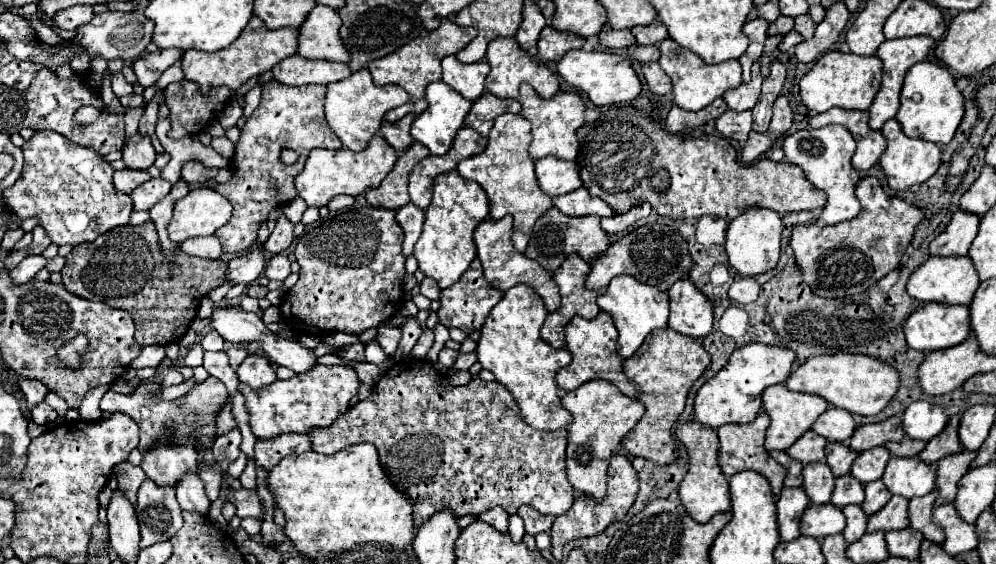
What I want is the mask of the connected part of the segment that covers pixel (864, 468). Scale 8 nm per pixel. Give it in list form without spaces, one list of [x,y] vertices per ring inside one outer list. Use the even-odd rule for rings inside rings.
[[[874,447],[870,451],[862,451],[856,461],[852,463],[852,477],[856,477],[862,485],[870,481],[878,481],[884,473],[884,467],[890,459],[890,453],[886,447]]]

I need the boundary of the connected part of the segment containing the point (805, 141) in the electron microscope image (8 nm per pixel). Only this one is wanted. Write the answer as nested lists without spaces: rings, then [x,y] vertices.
[[[830,125],[822,129],[806,127],[802,131],[786,135],[782,141],[782,149],[784,149],[784,159],[788,163],[798,165],[804,171],[806,179],[828,195],[828,203],[818,217],[822,225],[836,225],[860,213],[860,203],[854,195],[854,183],[850,179],[850,171],[852,171],[850,157],[856,149],[856,141],[848,129],[844,129],[842,125]]]

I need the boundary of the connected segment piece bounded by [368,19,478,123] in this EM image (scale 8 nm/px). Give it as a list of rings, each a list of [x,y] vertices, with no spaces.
[[[444,19],[440,23],[438,29],[430,31],[430,35],[426,37],[418,37],[414,41],[410,41],[408,45],[396,49],[394,53],[386,55],[386,57],[380,57],[376,61],[372,61],[368,65],[370,73],[372,73],[372,79],[376,85],[386,85],[386,83],[394,83],[394,85],[400,85],[406,89],[408,93],[408,101],[396,109],[390,109],[386,113],[386,121],[394,123],[398,119],[402,119],[404,115],[408,113],[422,113],[422,109],[426,109],[426,101],[424,101],[424,89],[428,87],[428,83],[432,81],[438,81],[442,77],[442,69],[440,69],[440,61],[446,57],[446,55],[456,55],[464,45],[468,45],[468,41],[472,41],[476,37],[476,29],[474,27],[460,27],[456,23],[452,23],[450,19]]]

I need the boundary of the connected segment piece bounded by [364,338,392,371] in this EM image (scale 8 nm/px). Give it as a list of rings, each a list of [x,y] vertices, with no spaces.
[[[376,338],[366,346],[365,355],[364,362],[375,364],[383,371],[388,370],[391,366],[390,359],[392,359],[392,356],[383,352]]]

